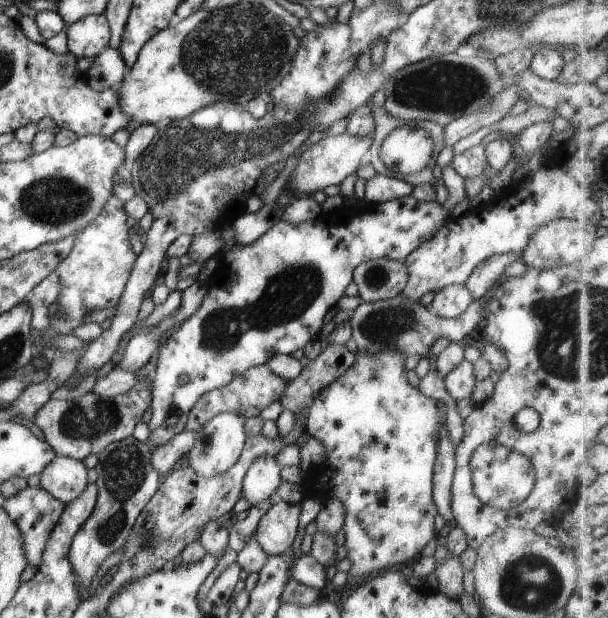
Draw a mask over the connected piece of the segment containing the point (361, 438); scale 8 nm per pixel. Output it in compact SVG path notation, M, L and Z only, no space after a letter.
M385 349L379 351L375 355L359 355L355 357L353 364L341 375L337 377L330 385L318 392L312 399L309 411L305 418L305 432L315 437L321 445L323 445L323 459L319 465L311 465L307 471L303 473L303 481L298 487L301 491L302 500L314 498L321 503L325 503L329 499L336 498L341 502L344 512L343 532L345 542L343 547L347 551L346 558L349 559L351 566L347 574L350 576L369 575L372 571L381 571L381 569L389 569L393 565L410 565L417 557L421 550L427 545L429 540L437 537L434 531L434 520L436 516L436 508L432 499L432 471L437 457L437 441L439 441L439 433L445 427L445 410L437 405L437 400L425 397L417 387L411 386L406 379L406 369L404 368L405 360L399 351L393 349Z

